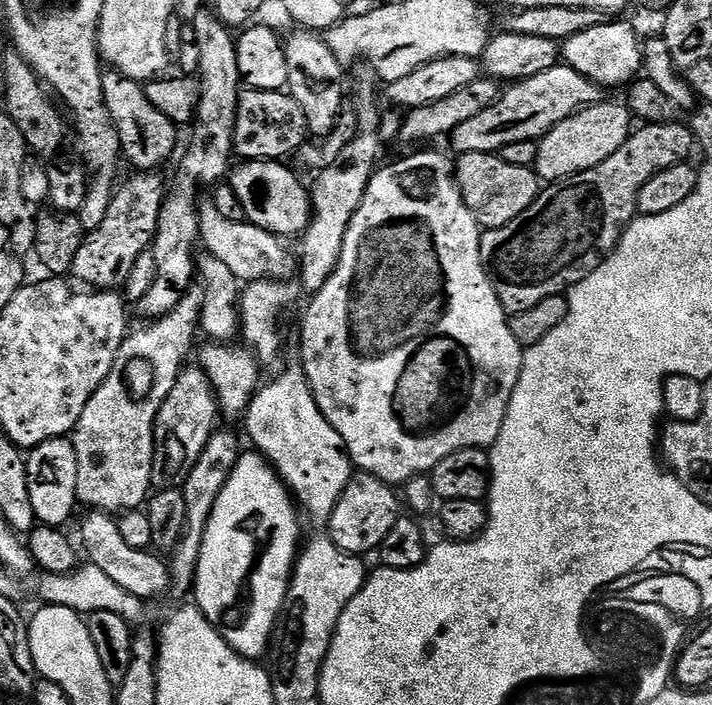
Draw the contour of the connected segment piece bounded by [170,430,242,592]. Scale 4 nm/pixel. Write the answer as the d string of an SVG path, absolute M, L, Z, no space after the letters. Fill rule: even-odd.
M217 430L212 433L210 442L206 442L206 450L202 450L202 458L198 458L198 466L194 466L194 470L190 472L190 478L184 480L182 491L188 507L188 526L184 530L180 545L170 556L170 584L173 589L177 588L178 591L184 592L187 588L189 591L195 585L204 528L218 502L218 494L222 494L222 486L226 486L241 455L242 447L240 448L239 438L232 432Z

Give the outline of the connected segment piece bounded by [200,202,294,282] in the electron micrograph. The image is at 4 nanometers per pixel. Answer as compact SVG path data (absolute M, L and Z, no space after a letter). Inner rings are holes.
M210 202L200 204L200 238L207 255L218 258L241 282L254 280L276 280L284 278L288 271L293 271L294 260L288 257L284 249L285 241L273 232L261 228L253 228L247 222L230 222L230 218L222 218L218 210Z

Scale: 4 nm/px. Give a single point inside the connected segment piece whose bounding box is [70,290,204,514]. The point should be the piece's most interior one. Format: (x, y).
(115, 439)

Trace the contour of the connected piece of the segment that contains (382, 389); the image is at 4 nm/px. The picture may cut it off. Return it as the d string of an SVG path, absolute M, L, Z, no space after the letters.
M416 152L405 160L377 167L370 178L370 186L366 186L362 206L358 206L346 230L336 269L330 274L326 286L311 297L312 301L304 312L304 321L300 324L298 360L310 382L314 402L318 402L318 410L322 410L326 422L342 434L344 449L348 451L353 465L359 471L369 472L371 476L377 476L382 482L393 486L403 486L415 476L431 473L442 458L463 448L491 449L502 430L502 422L506 418L514 386L518 386L524 361L524 349L508 325L509 313L505 312L480 257L480 222L468 209L456 181L453 157L445 152Z

